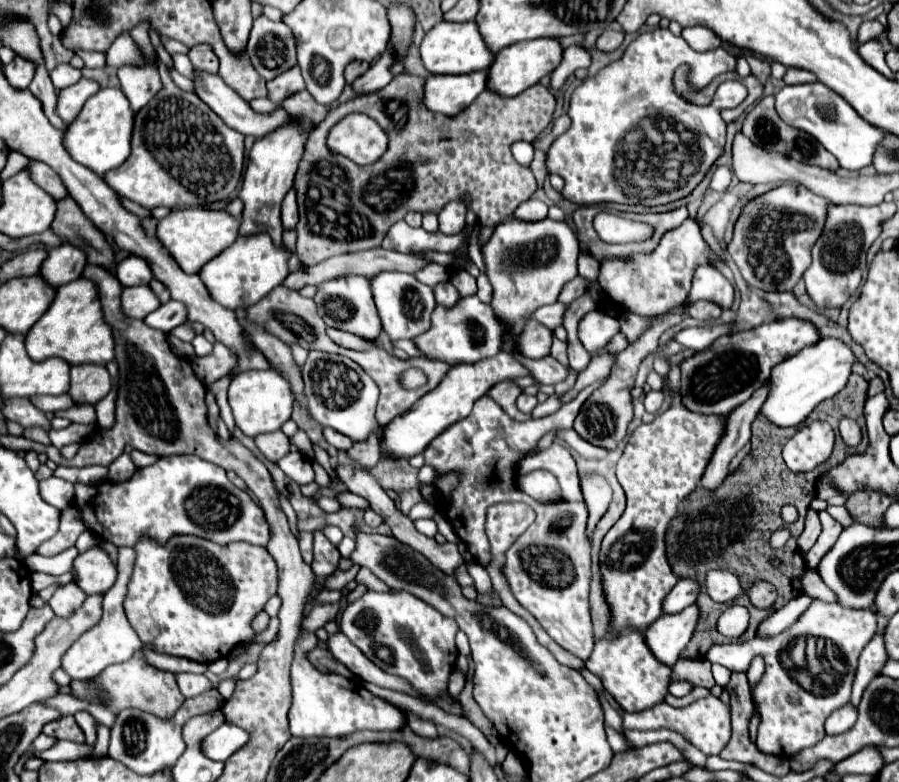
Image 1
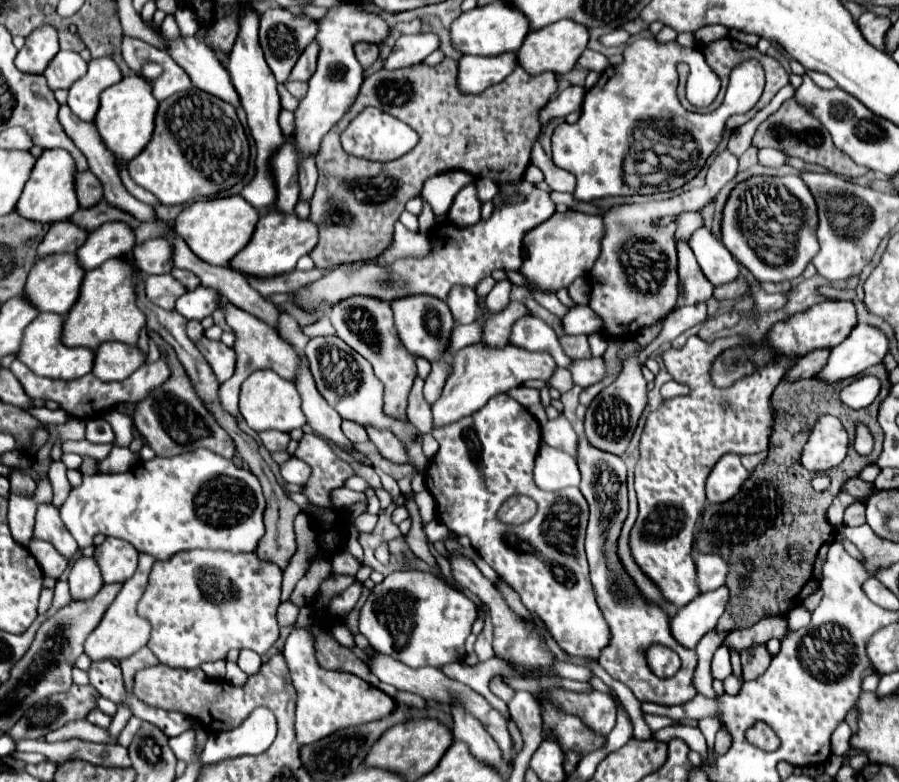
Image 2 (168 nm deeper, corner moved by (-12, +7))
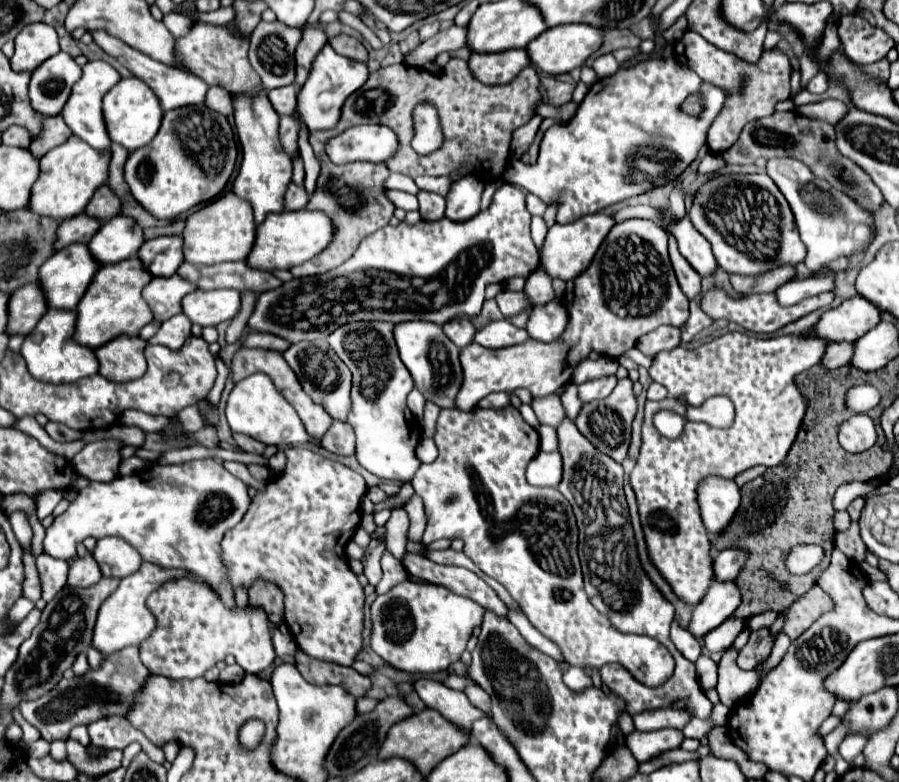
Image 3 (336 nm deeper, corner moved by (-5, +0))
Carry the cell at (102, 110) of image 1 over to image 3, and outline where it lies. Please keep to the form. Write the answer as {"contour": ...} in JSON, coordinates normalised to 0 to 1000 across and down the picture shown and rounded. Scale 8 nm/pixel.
{"contour":[[[143,98],[143,101],[135,101],[123,116],[119,116],[119,121],[115,124],[115,147],[117,147],[117,157],[119,157],[119,168],[121,175],[130,183],[135,183],[143,196],[155,191],[157,185],[164,185],[172,170],[177,168],[179,152],[181,152],[181,139],[177,134],[177,127],[172,124],[172,119],[168,116],[166,109],[161,109],[157,101],[152,98]]]}

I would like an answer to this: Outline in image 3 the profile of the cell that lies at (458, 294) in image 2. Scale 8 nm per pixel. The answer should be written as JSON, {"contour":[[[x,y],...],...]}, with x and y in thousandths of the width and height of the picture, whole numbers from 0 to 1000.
{"contour":[[[522,408],[499,410],[499,413],[493,416],[493,423],[495,423],[495,428],[497,428],[502,436],[506,436],[506,441],[508,441],[511,446],[519,444],[519,441],[526,436],[526,431],[528,431],[528,418],[526,418],[526,413],[524,413]]]}

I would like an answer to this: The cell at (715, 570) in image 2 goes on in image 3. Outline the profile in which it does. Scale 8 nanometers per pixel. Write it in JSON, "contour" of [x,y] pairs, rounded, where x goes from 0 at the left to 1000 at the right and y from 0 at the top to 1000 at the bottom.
{"contour":[[[804,702],[795,712],[795,738],[798,743],[815,743],[826,723],[831,720],[831,707],[826,702]]]}

